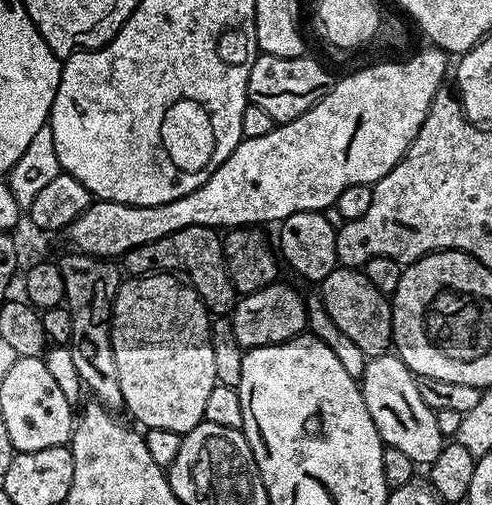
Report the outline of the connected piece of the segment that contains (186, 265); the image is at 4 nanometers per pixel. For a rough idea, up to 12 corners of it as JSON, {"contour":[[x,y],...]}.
{"contour":[[186,226],[124,255],[129,277],[183,278],[213,317],[238,293],[215,228]]}

